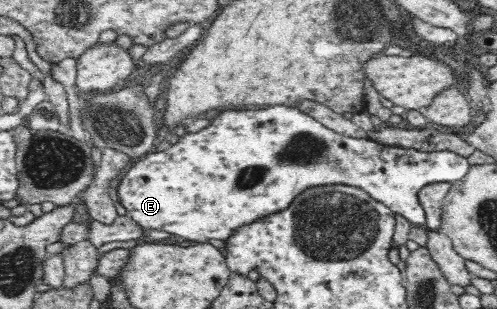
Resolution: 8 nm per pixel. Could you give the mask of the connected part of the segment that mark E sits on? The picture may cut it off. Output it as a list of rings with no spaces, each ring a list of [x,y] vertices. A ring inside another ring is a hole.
[[[269,105],[261,108],[223,110],[208,126],[197,132],[186,132],[170,148],[153,150],[134,160],[119,180],[115,195],[139,227],[169,232],[199,243],[209,238],[224,241],[231,231],[243,224],[265,218],[267,214],[285,210],[299,192],[311,186],[345,184],[365,190],[385,204],[393,214],[401,214],[413,226],[425,228],[425,212],[418,203],[419,190],[433,183],[455,183],[470,168],[467,158],[451,150],[423,152],[401,146],[387,146],[369,137],[349,137],[329,129],[296,106]]]

